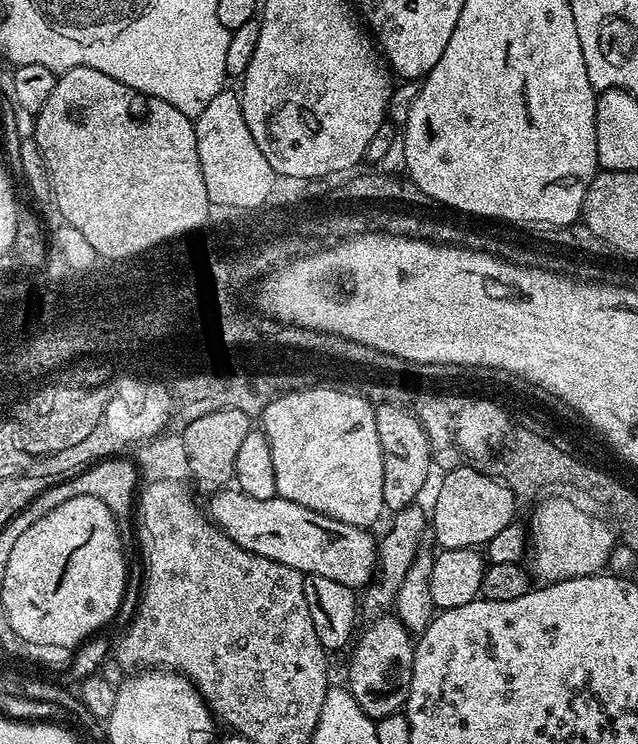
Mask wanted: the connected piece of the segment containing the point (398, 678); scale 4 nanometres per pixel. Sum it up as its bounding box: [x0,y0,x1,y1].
[346,614,416,721]

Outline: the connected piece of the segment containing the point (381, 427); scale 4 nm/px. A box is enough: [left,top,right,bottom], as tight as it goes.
[374,402,434,514]

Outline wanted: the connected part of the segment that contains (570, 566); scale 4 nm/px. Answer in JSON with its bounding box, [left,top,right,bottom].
[530,494,614,581]

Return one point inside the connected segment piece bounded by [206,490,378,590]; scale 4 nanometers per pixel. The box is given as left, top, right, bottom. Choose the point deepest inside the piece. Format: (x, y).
(274, 528)

